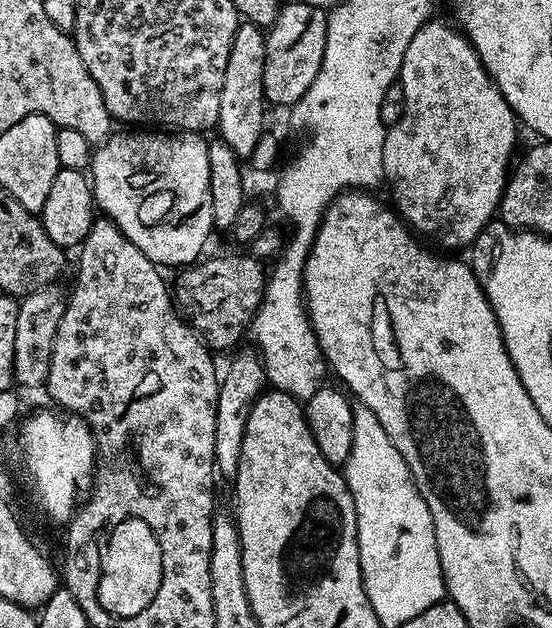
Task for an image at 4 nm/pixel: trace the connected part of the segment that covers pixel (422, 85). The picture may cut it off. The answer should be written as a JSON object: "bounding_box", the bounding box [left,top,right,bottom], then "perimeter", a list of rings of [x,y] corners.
{"bounding_box":[383,20,519,252],"perimeter":[[[430,20],[411,36],[399,75],[405,111],[396,124],[386,129],[383,144],[384,181],[393,189],[392,205],[406,226],[422,239],[438,242],[445,252],[472,247],[481,231],[494,221],[501,205],[501,193],[505,191],[509,157],[519,127],[517,115],[485,71],[468,37],[453,26]]]}

